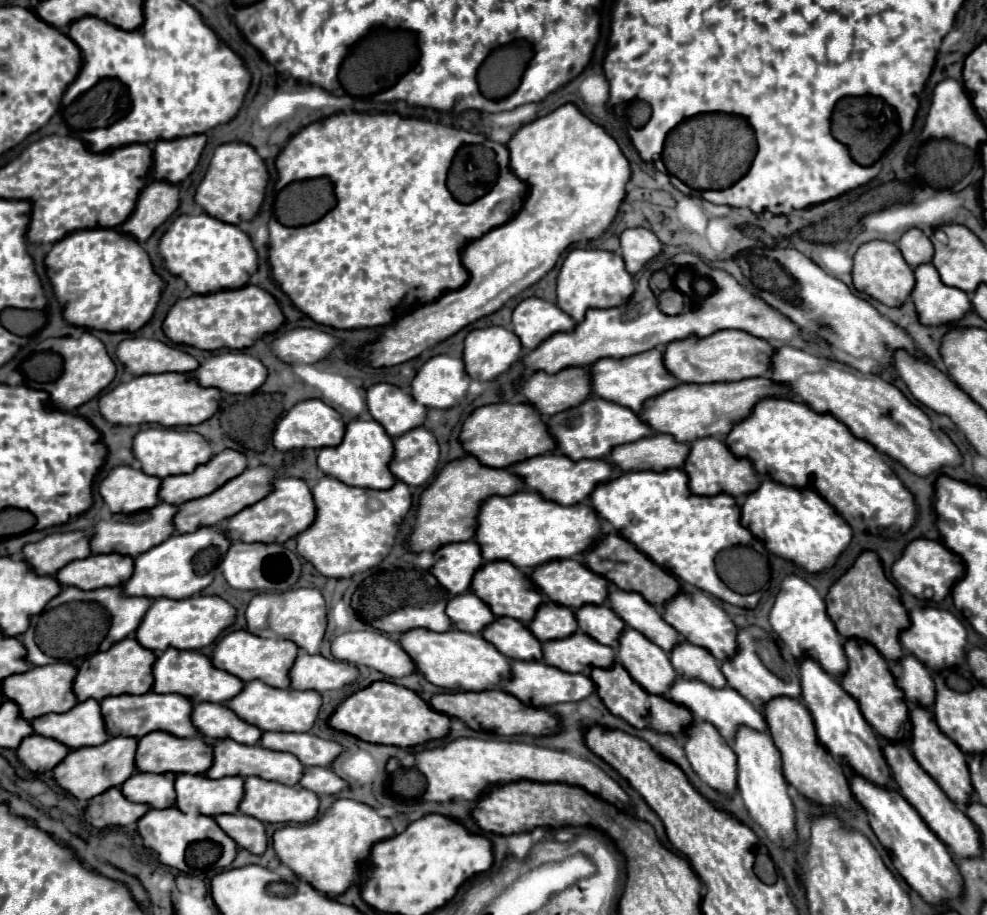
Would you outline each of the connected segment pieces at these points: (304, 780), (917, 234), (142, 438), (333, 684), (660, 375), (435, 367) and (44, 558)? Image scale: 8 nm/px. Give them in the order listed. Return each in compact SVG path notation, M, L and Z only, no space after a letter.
M319 766L305 768L299 784L315 794L339 794L343 788L347 788L347 782L341 780L331 768Z
M919 228L907 230L901 236L901 240L897 242L897 246L899 246L905 262L913 268L919 266L919 264L931 262L931 258L933 258L933 244Z
M147 428L147 430L141 430L139 434L135 434L133 454L141 462L141 470L145 474L151 474L157 478L167 478L167 476L175 476L175 474L189 474L197 466L207 464L211 458L211 448L209 448L209 442L195 432Z
M299 650L295 664L289 670L293 690L337 690L357 678L357 668L347 662L335 662L321 654L307 654Z
M657 348L623 360L611 360L611 358L597 360L593 366L589 366L589 374L591 374L591 392L595 396L625 406L635 414L639 412L639 408L643 408L645 400L663 392L663 388L673 388L677 384L677 380L663 366L663 354Z
M433 356L411 382L411 396L425 408L453 408L465 398L471 378L463 372L463 360L453 356Z
M87 530L49 534L39 542L23 546L25 560L39 576L55 576L55 572L65 564L87 558L89 554L91 550L87 548Z

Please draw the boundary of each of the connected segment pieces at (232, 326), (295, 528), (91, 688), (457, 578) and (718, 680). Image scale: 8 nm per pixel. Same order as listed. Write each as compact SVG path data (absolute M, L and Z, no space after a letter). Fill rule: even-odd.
M243 286L221 290L205 296L191 296L177 300L163 322L165 336L175 344L193 346L199 350L231 348L241 350L251 346L257 338L275 332L283 324L283 314L277 300L259 286Z
M287 476L275 478L271 492L263 500L243 508L241 512L225 520L223 524L225 536L231 542L241 540L241 542L279 542L279 544L293 538L295 534L303 532L303 528L311 524L311 516L315 516L315 504L311 504L311 492L307 492L307 488L309 486L299 478Z
M129 636L113 644L107 652L97 652L93 658L85 660L73 680L73 692L79 702L85 702L89 698L103 700L107 696L119 694L145 694L151 690L151 660L155 660L155 654L147 652L147 648Z
M467 540L439 548L429 572L439 580L445 590L455 596L469 590L471 578L481 564L483 558L479 544L475 540Z
M681 640L669 652L669 658L677 674L683 678L699 678L711 684L713 688L723 688L727 684L715 656L705 648L699 648L687 640Z

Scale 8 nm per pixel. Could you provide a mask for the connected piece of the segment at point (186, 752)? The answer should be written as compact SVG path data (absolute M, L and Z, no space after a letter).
M151 732L137 742L135 752L135 766L139 772L153 772L153 774L203 774L211 766L211 746L203 740L185 740L175 738L167 732Z

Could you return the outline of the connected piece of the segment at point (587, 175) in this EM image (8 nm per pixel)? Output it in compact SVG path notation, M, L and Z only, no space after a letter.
M565 104L557 108L555 112L537 118L517 130L517 134L509 140L509 166L511 172L521 180L527 182L529 194L523 202L523 208L515 218L511 218L507 224L493 228L485 236L473 240L467 244L461 252L461 262L465 270L469 272L469 280L465 286L445 292L435 302L417 304L397 316L393 326L387 326L383 334L363 348L363 352L357 356L359 362L365 362L373 368L383 366L395 366L401 362L407 362L415 356L419 356L423 350L447 340L449 336L457 334L461 328L469 326L471 322L497 312L509 298L517 296L537 280L541 280L559 260L561 252L567 250L573 242L581 238L599 238L609 224L613 222L617 208L625 196L625 184L631 176L629 162L621 154L617 142L597 124L593 124L589 118L585 118L573 104Z

